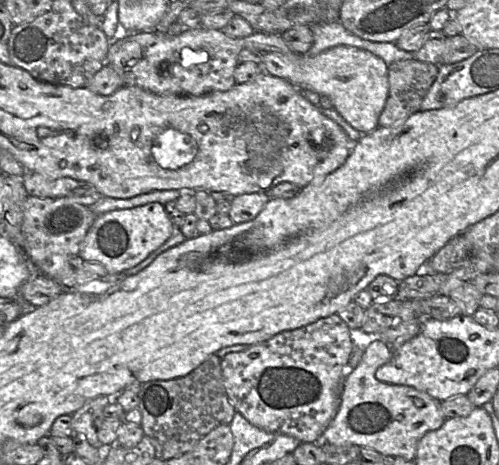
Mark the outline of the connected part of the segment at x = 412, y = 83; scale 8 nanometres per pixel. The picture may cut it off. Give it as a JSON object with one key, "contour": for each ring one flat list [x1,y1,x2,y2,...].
{"contour":[[416,59,388,65,389,93,378,126,396,125,420,111,421,103,437,78,439,65]]}

